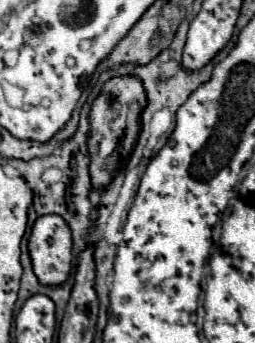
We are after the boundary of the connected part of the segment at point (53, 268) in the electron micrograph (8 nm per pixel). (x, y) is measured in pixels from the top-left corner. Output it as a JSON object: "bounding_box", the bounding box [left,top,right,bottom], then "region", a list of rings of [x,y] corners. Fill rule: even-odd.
{"bounding_box":[30,215,72,285],"region":[[[60,215],[38,217],[30,235],[34,273],[44,285],[62,285],[70,273],[72,235]]]}

